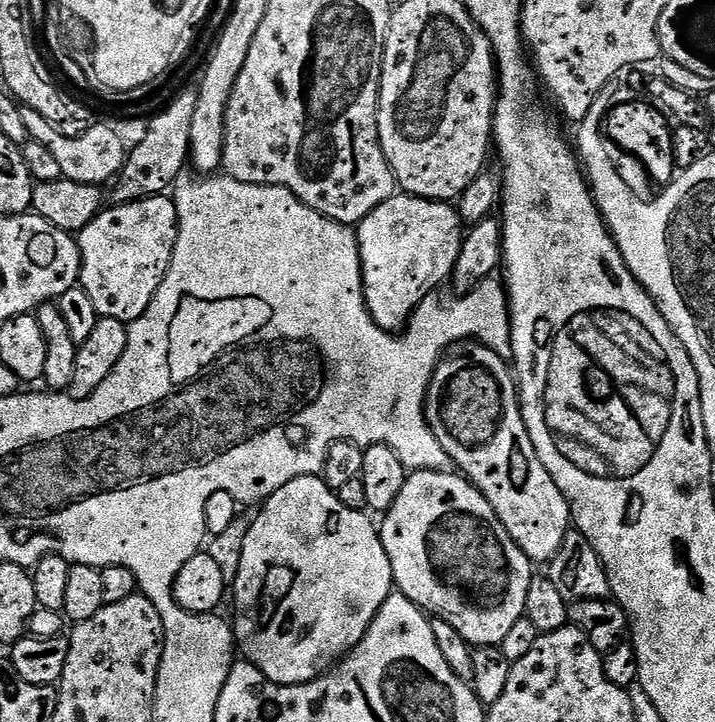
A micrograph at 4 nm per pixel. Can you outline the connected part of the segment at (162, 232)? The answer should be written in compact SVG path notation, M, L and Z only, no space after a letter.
M163 194L105 207L78 233L82 261L80 280L101 317L109 316L129 325L146 314L150 302L154 302L154 294L158 294L158 286L162 286L168 273L179 229L175 199Z

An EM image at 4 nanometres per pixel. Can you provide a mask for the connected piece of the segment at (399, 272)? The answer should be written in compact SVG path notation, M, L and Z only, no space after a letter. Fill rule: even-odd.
M393 194L386 202L379 204L366 218L362 218L355 229L356 241L360 247L360 265L364 275L364 301L382 330L396 334L408 327L412 315L420 303L440 284L449 279L458 262L458 254L464 245L466 235L459 211L443 200L423 200L421 196Z

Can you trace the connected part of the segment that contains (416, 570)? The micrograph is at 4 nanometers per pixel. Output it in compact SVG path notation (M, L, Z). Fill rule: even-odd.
M452 470L413 471L404 481L402 494L394 498L394 506L383 513L382 520L384 525L381 523L378 528L380 541L390 558L392 579L399 595L423 608L425 613L443 618L462 634L467 644L503 645L514 622L525 619L526 602L534 579L534 564L514 542L514 538L510 538L494 506L490 506L476 485Z

